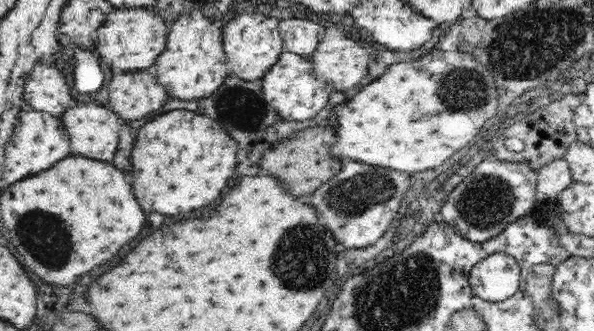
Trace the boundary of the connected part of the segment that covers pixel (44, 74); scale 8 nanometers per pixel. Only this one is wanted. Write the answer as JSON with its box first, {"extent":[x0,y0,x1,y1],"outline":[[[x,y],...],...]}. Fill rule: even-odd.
{"extent":[22,59,72,116],"outline":[[[40,59],[27,72],[22,100],[25,107],[48,110],[52,116],[58,116],[70,106],[72,96],[66,78],[58,72],[52,60]]]}

